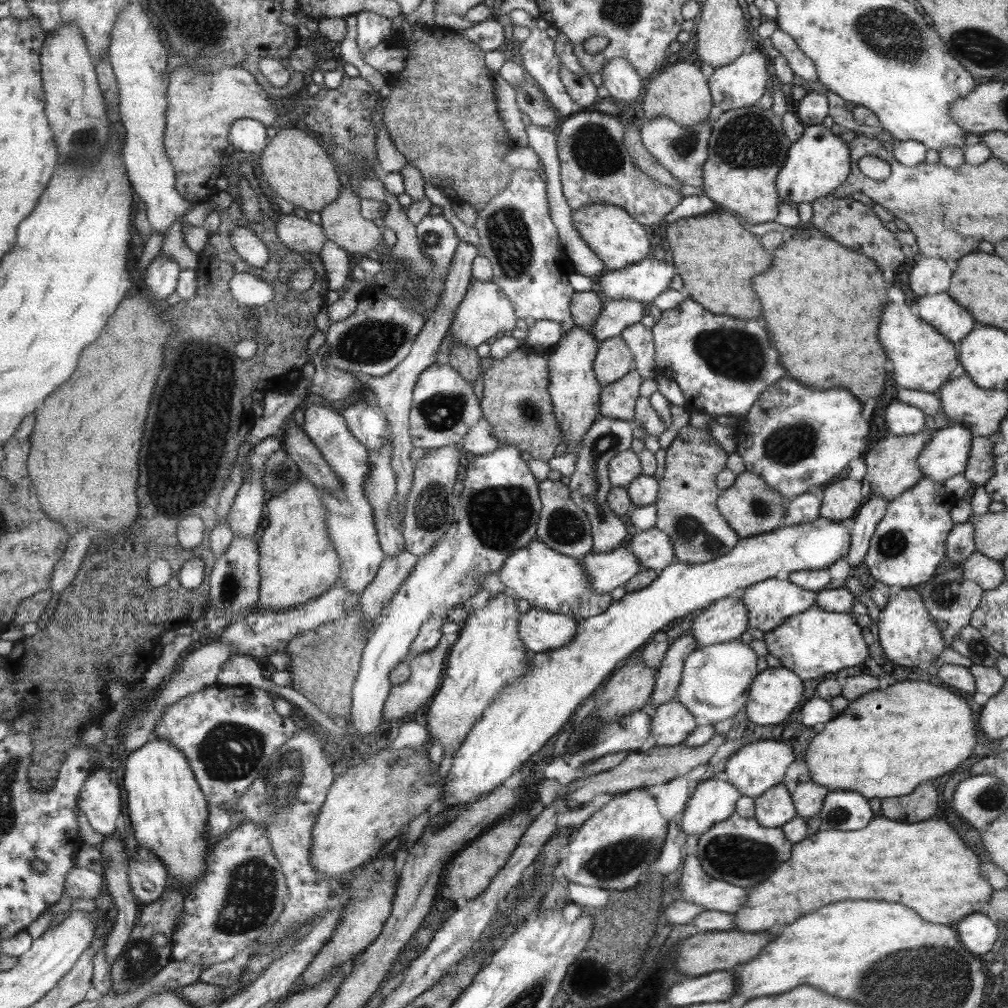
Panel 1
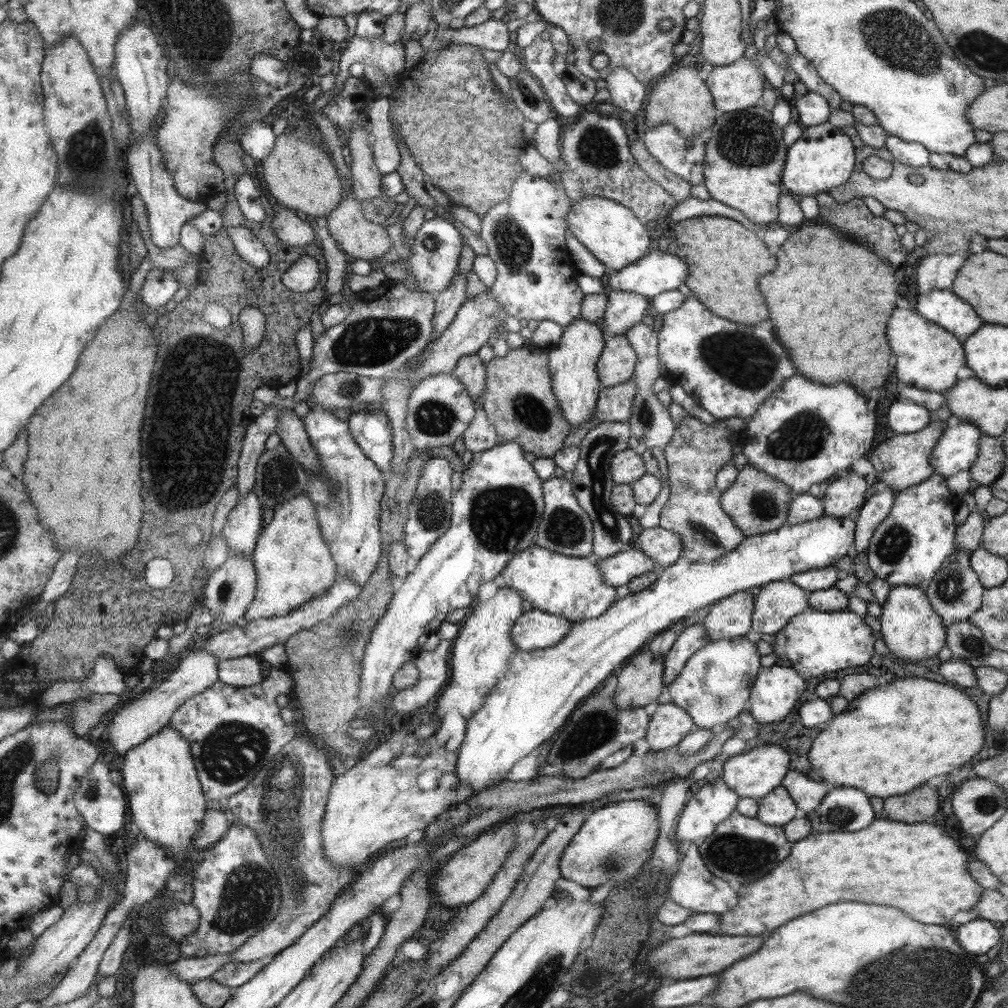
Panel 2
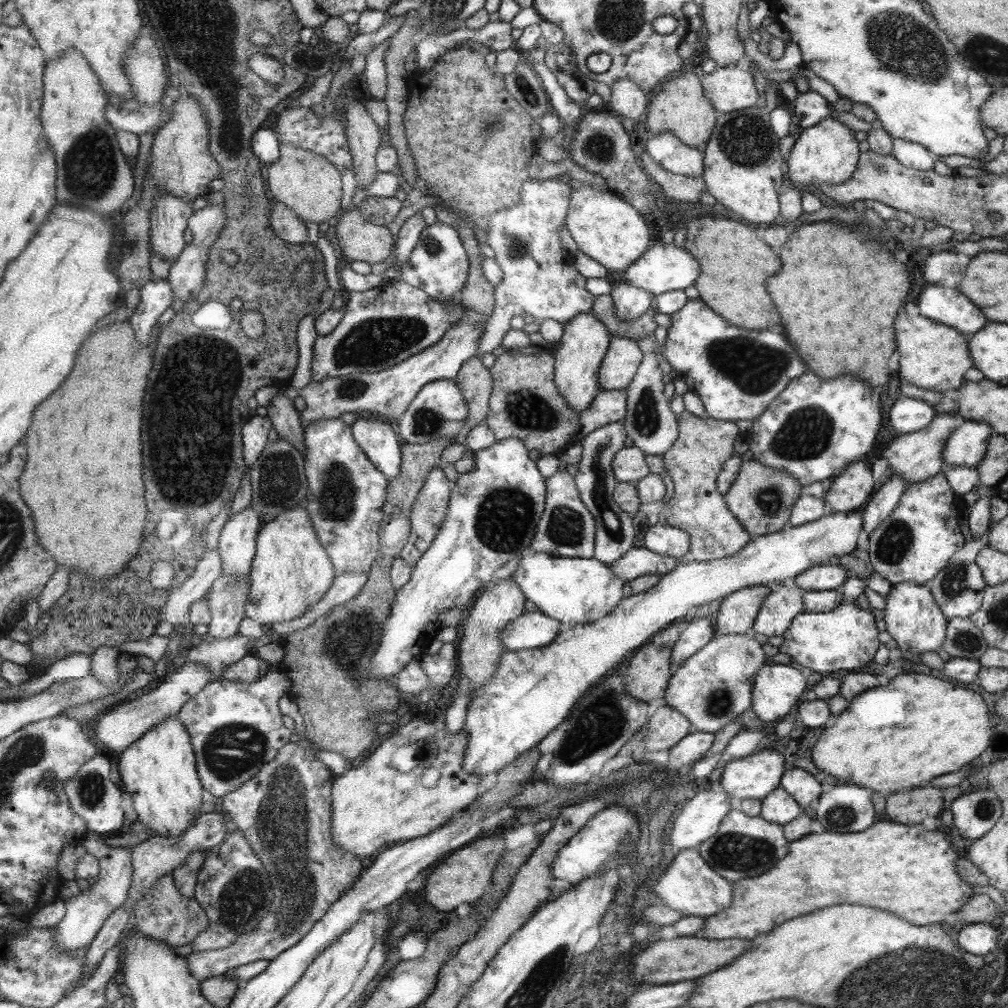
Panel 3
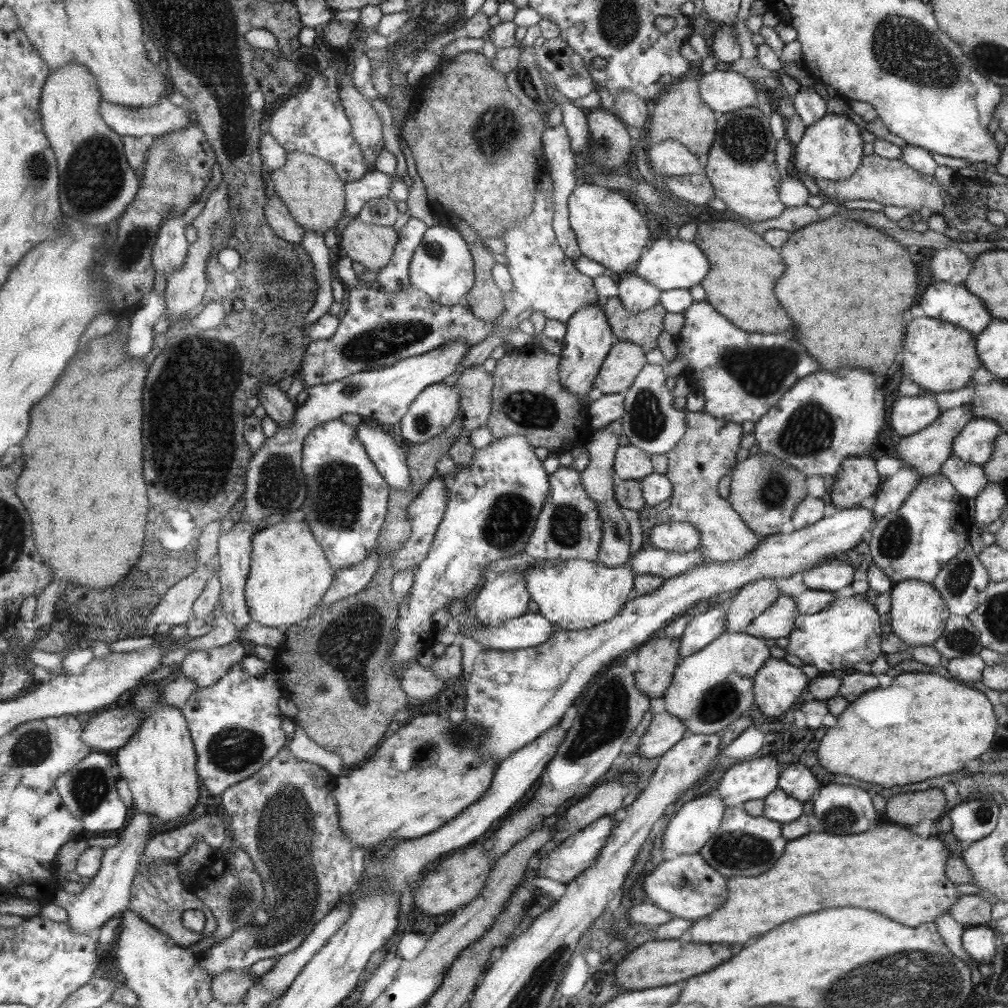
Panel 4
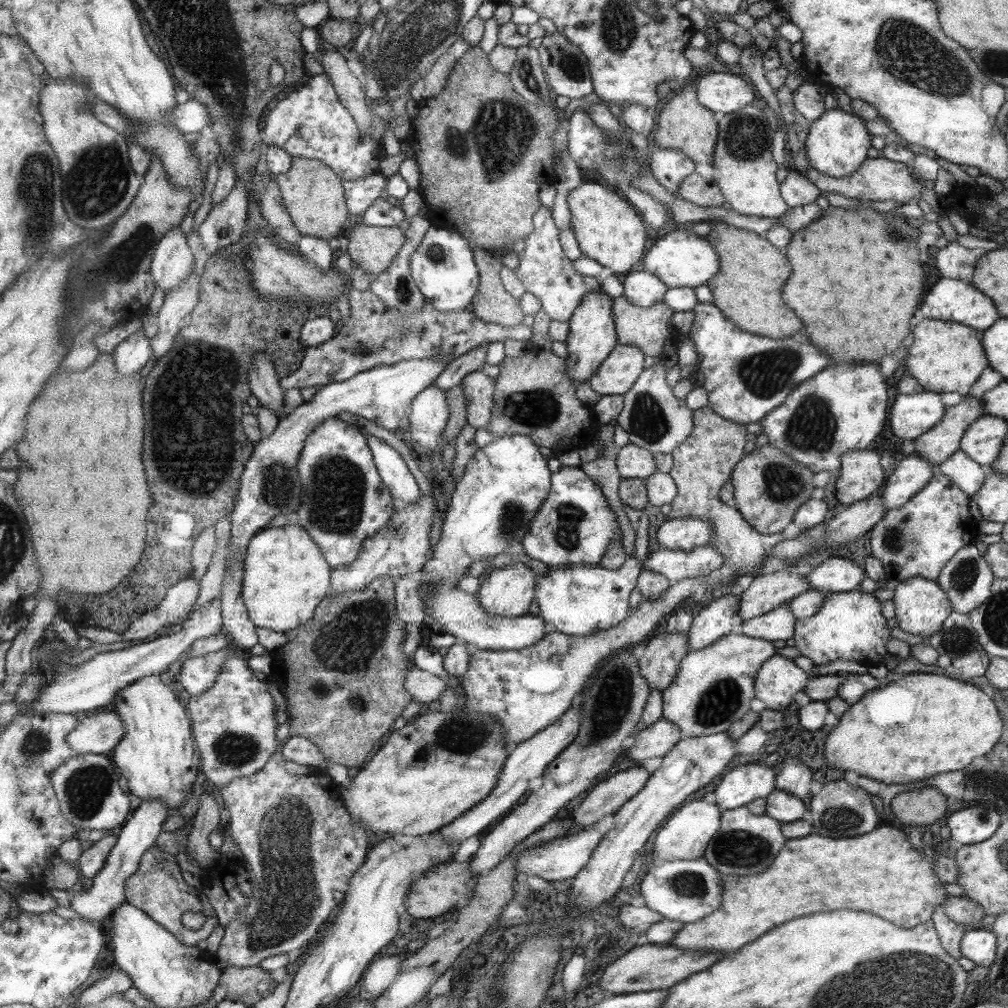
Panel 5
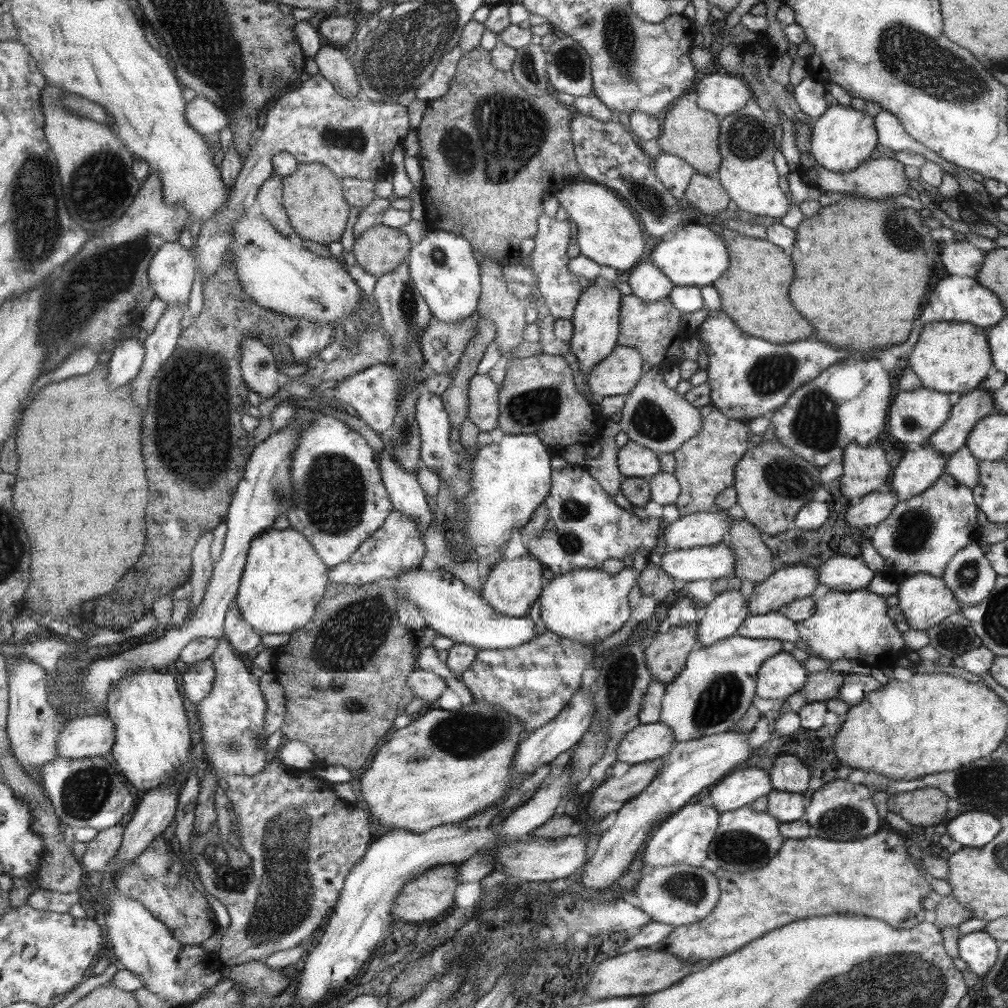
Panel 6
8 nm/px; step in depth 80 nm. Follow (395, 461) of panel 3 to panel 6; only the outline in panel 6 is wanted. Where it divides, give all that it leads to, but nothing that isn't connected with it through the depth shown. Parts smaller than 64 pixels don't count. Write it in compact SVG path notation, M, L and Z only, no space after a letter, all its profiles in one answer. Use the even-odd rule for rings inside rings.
M383 448L379 454L381 475L384 476L385 488L389 498L392 499L393 510L408 515L413 515L423 528L427 528L430 522L430 512L425 495L415 475L403 472L395 462L391 460L391 454Z

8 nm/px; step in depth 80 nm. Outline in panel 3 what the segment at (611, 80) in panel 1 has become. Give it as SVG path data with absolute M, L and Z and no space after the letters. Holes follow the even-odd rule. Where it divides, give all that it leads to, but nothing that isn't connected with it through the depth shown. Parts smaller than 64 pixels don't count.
M625 77L615 81L610 86L610 96L607 108L621 118L631 118L634 122L648 107L649 95L632 81Z

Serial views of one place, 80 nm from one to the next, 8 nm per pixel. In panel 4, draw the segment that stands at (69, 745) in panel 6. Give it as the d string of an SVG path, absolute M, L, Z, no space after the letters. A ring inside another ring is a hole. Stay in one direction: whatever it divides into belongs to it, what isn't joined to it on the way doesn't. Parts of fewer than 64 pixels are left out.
M131 702L95 715L84 729L84 741L95 750L115 753L127 746L140 726L140 710Z

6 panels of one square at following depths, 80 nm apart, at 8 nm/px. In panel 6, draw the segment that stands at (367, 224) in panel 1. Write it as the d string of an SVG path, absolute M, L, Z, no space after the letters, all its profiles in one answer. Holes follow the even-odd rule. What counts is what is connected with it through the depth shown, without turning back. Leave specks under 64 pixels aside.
M374 224L354 239L350 252L359 267L377 278L395 269L410 249L405 233Z

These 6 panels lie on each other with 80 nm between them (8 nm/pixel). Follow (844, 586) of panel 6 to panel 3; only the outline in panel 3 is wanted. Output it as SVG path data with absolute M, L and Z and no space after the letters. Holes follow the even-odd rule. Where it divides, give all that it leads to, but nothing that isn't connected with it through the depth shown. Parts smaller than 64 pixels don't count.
M834 562L817 565L799 573L795 577L795 584L806 591L833 590L845 580L845 573L845 569Z

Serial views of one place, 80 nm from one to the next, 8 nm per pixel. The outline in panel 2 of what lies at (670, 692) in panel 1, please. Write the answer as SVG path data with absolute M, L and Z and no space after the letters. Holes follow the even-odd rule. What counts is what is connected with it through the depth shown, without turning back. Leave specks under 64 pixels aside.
M693 619L679 627L669 652L662 658L664 663L662 686L671 685L677 679L681 669L687 664L688 658L708 642L709 640L704 635L704 627L700 621Z

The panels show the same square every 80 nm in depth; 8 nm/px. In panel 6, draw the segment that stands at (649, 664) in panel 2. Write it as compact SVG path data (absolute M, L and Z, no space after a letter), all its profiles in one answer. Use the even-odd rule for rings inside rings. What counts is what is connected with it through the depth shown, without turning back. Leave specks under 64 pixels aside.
M695 621L685 626L664 626L642 652L651 679L664 685L671 683L684 670L688 654L696 647Z

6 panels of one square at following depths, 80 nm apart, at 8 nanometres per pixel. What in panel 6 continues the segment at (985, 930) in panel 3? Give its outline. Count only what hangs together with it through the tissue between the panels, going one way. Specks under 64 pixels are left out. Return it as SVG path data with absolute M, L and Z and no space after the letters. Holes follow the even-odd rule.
M984 931L969 932L958 941L958 956L967 964L967 970L979 977L995 964L999 953L999 943Z

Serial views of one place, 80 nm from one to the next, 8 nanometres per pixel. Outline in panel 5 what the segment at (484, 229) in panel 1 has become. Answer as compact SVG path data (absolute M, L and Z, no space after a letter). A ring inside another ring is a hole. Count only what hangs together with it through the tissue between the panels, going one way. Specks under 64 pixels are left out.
M545 206L537 209L532 216L532 225L532 232L522 238L525 242L523 250L516 254L518 266L514 268L515 276L522 282L524 292L539 300L540 309L550 320L568 322L580 302L590 292L598 290L600 284L595 277L583 276L576 271L560 245L550 210ZM487 344L479 345L455 357L446 365L444 372L434 381L433 385L447 392L460 384L466 374L480 370L485 363L487 347Z

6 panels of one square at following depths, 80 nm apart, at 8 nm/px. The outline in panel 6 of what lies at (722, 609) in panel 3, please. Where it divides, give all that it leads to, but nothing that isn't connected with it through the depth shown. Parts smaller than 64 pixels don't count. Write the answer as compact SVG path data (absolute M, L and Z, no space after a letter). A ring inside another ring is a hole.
M802 564L781 567L756 584L749 596L749 615L781 610L787 603L810 596L818 585L815 569Z

